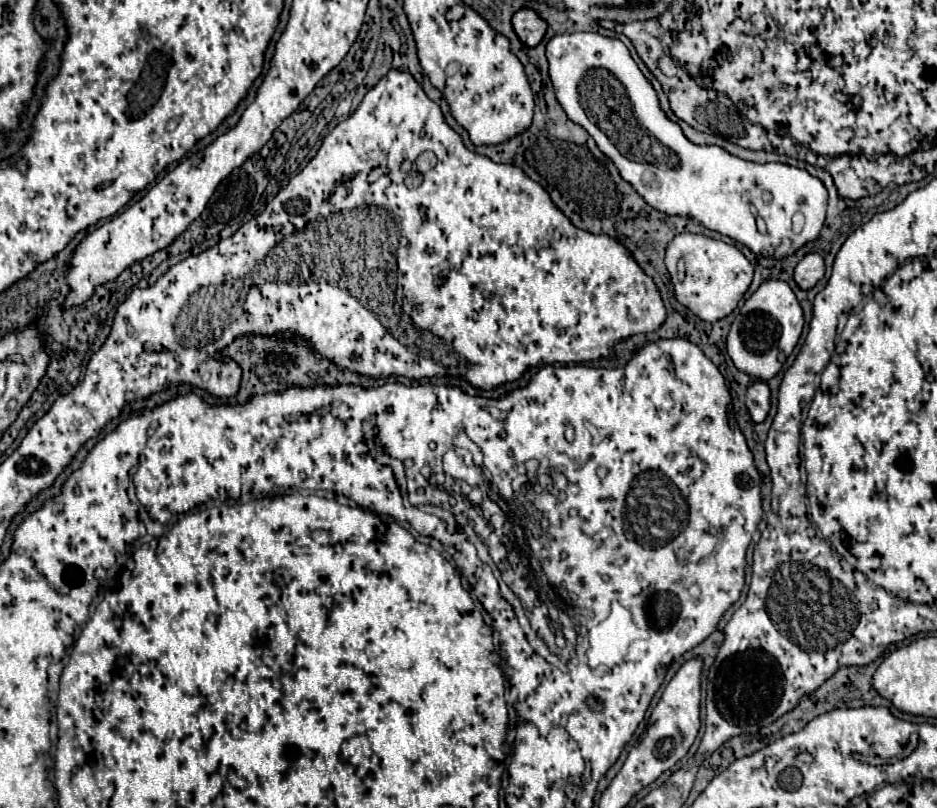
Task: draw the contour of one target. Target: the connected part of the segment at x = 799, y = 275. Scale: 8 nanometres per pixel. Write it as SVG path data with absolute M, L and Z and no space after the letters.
M817 253L805 255L805 257L797 263L797 267L795 267L795 271L793 271L793 279L795 279L797 287L803 289L803 291L813 289L813 287L823 279L823 275L825 275L823 257L817 255Z

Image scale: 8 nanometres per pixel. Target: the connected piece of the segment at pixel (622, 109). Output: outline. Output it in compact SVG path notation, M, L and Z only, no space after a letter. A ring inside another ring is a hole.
M573 33L573 35L555 35L547 43L547 59L549 59L549 75L555 87L557 101L565 109L567 117L581 125L597 143L597 147L615 163L621 177L635 187L635 191L657 211L665 215L693 217L701 225L721 235L727 235L741 245L749 247L755 255L775 257L785 239L791 241L787 255L793 255L803 245L817 239L823 223L825 223L825 185L811 177L805 169L783 165L783 163L751 163L743 161L717 145L695 145L691 143L679 125L669 121L659 107L655 89L639 71L633 61L629 49L619 39L601 37L597 33ZM763 193L771 193L773 199L765 201ZM753 209L757 209L757 217L767 223L767 233L759 233L755 225ZM801 211L805 215L805 229L795 235L791 229L791 217Z

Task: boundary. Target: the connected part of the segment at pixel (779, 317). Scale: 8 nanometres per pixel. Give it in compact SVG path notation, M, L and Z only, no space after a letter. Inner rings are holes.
M765 281L741 307L735 317L729 337L727 337L727 353L735 367L747 373L751 379L769 381L775 377L783 361L791 355L803 331L803 311L795 293L785 281Z

